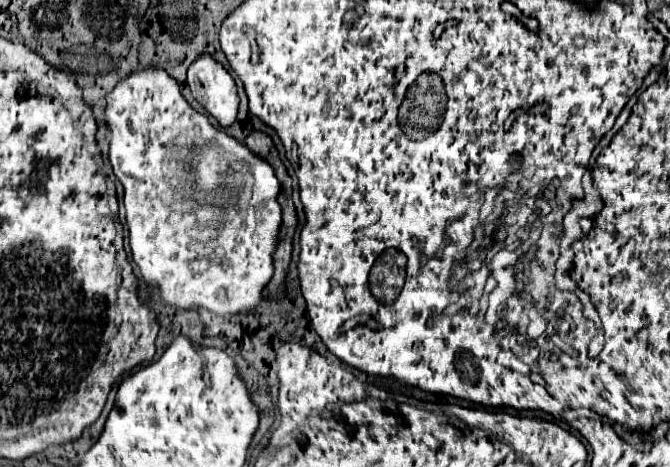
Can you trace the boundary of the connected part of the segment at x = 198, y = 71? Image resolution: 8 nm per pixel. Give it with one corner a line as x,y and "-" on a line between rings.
201,53
189,67
187,85
193,97
203,103
203,107
219,119
221,127
227,127
235,121
239,97
237,87
229,71
215,61
213,55

